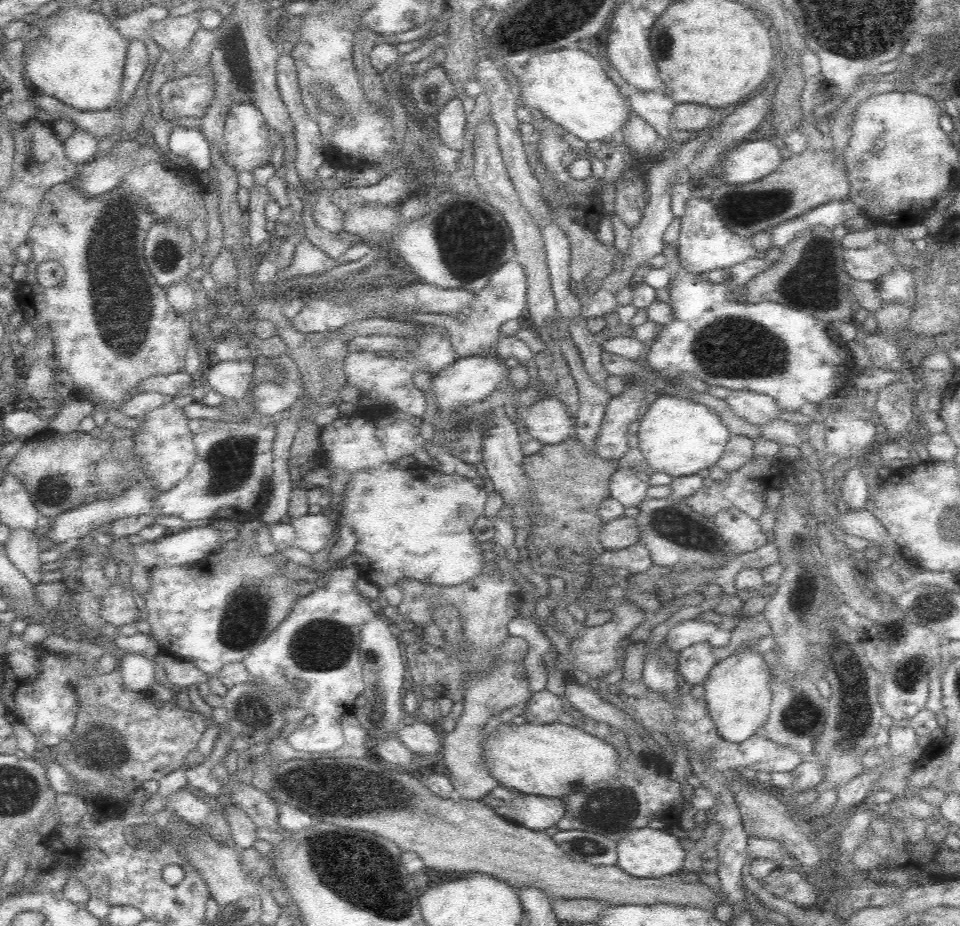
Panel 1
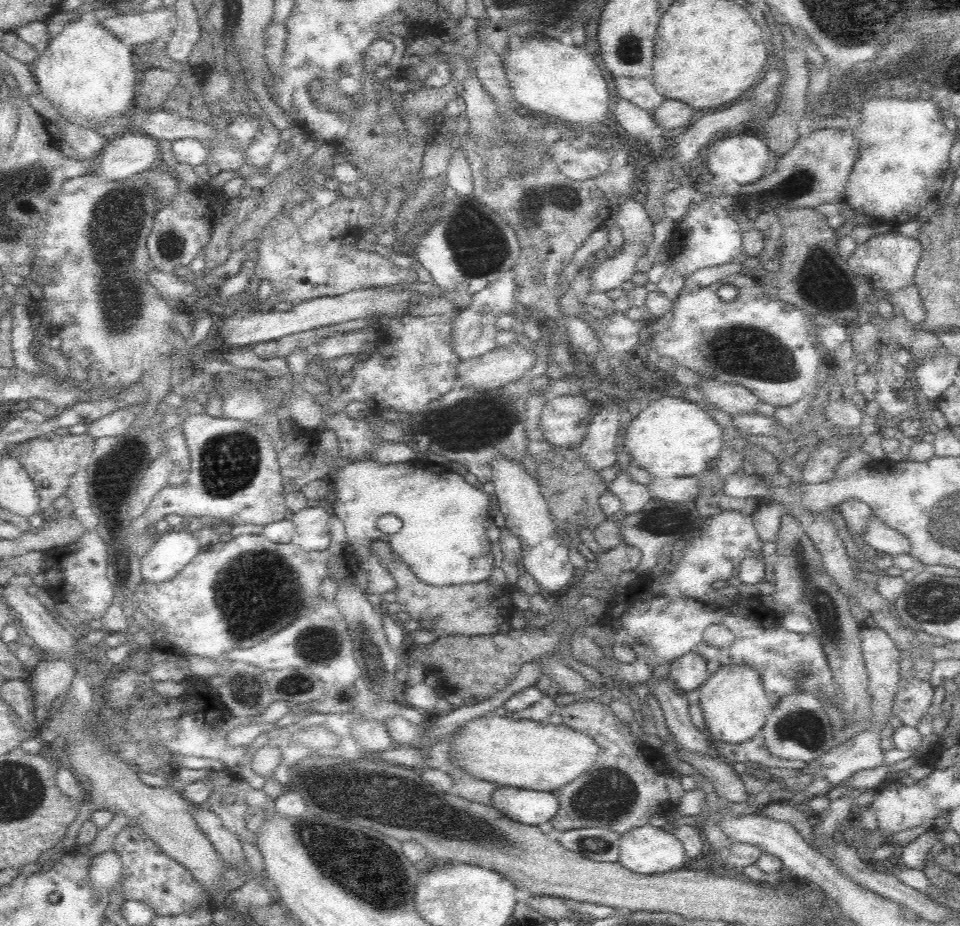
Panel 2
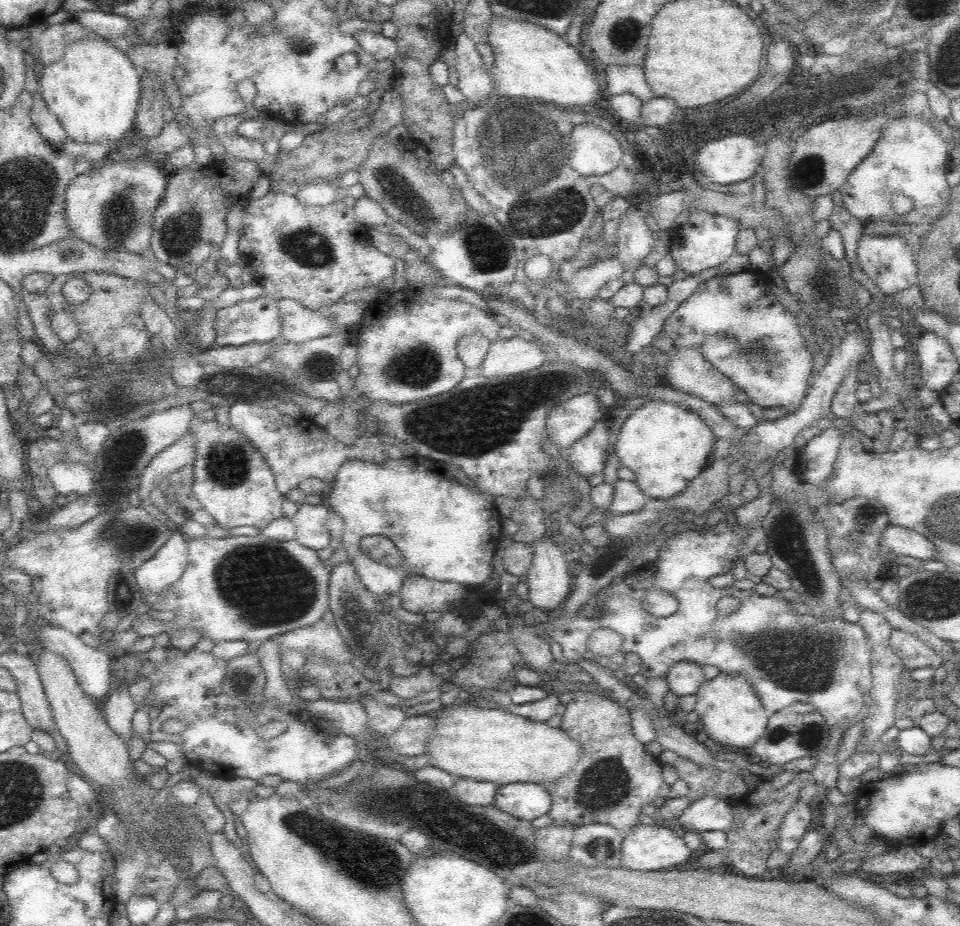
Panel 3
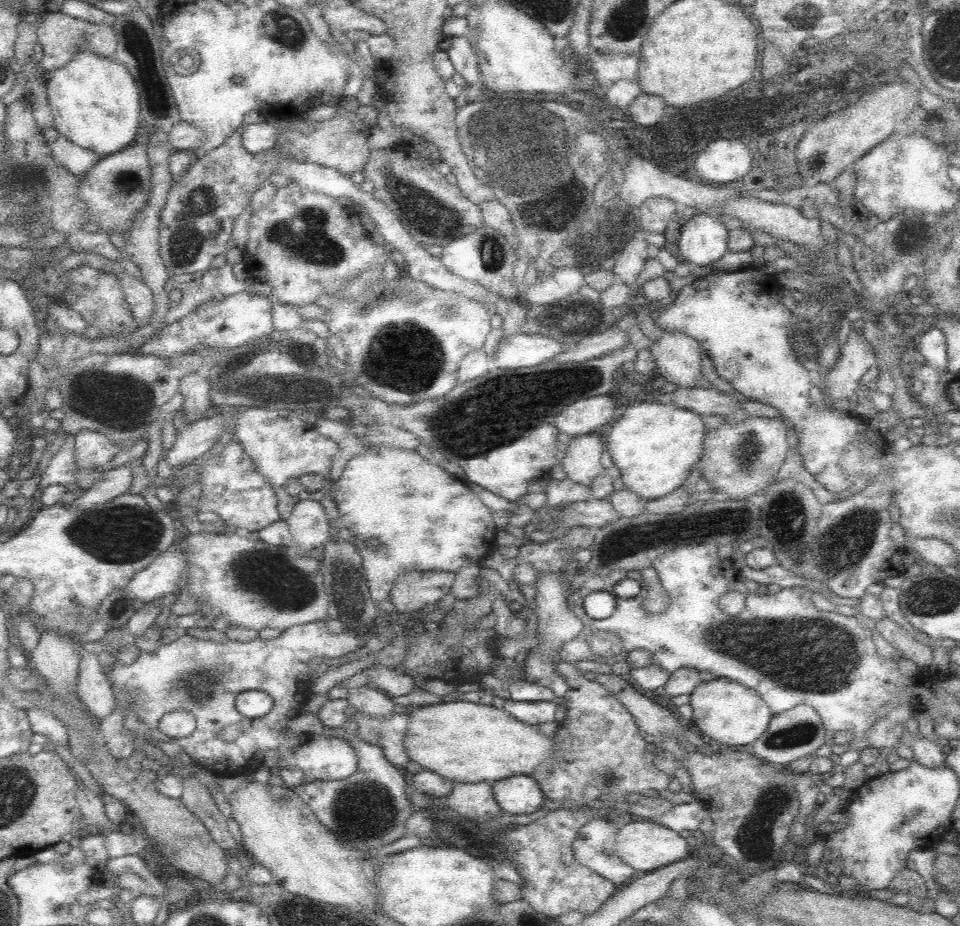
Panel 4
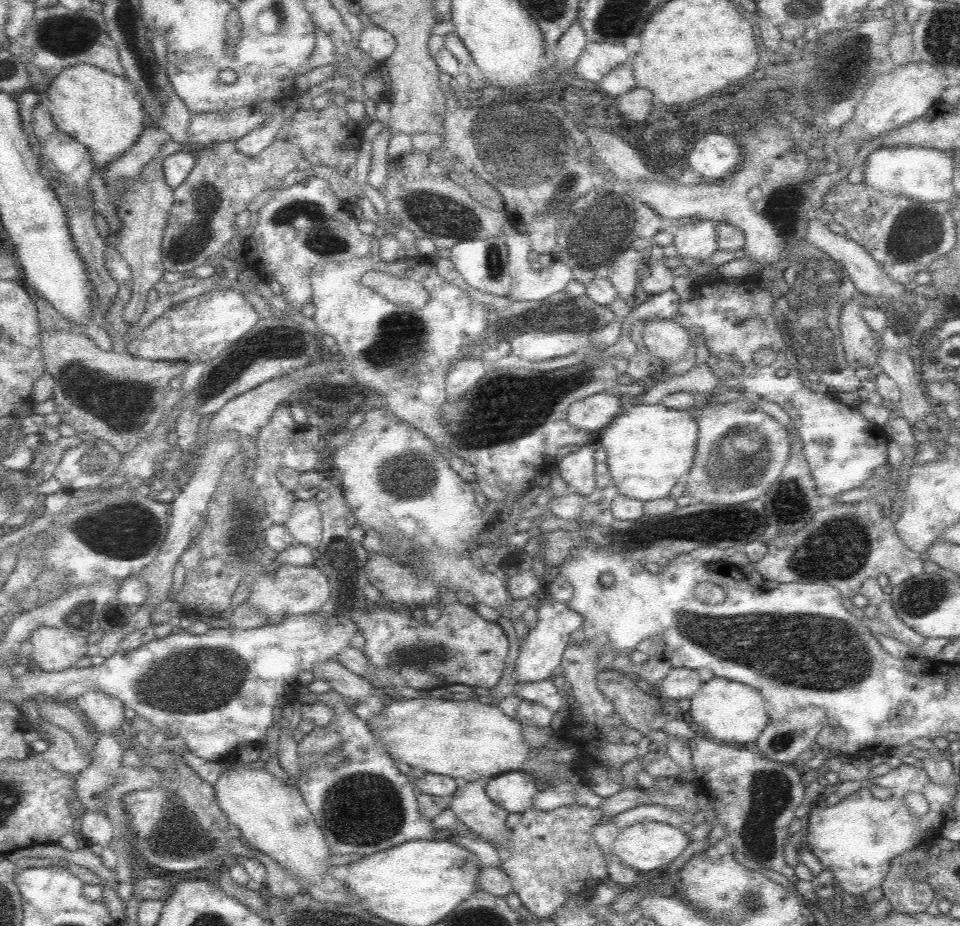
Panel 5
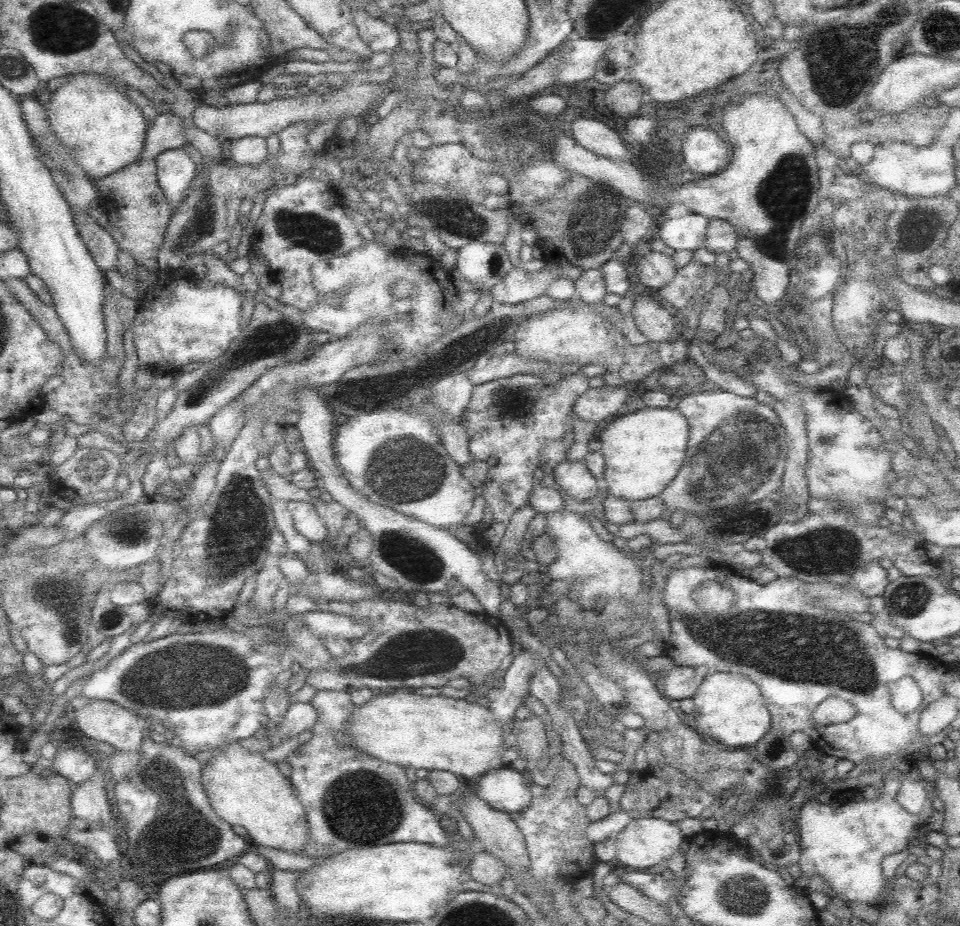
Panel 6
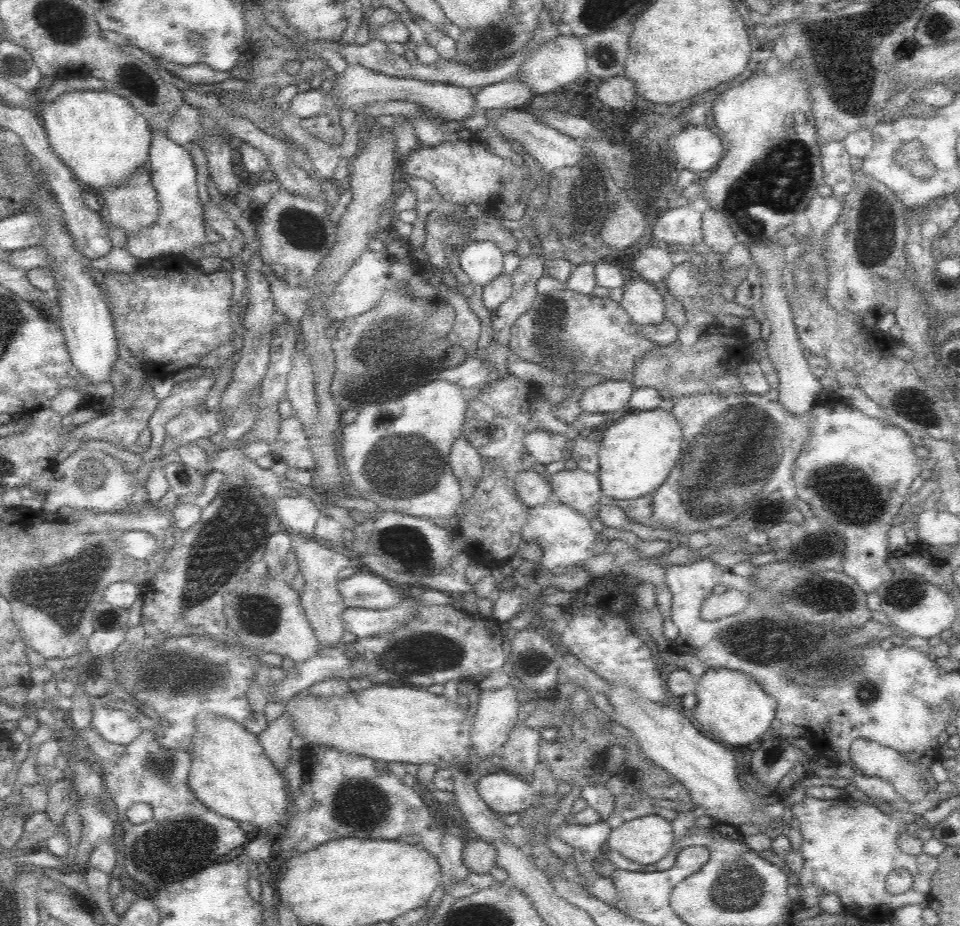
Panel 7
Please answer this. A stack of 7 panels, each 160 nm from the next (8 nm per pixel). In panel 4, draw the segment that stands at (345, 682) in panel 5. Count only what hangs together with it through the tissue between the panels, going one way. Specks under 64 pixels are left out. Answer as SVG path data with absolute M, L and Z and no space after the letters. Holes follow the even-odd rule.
M357 679L348 680L350 689L348 690L348 704L351 712L363 712L368 716L382 718L394 712L394 702L384 692L369 685L362 685Z

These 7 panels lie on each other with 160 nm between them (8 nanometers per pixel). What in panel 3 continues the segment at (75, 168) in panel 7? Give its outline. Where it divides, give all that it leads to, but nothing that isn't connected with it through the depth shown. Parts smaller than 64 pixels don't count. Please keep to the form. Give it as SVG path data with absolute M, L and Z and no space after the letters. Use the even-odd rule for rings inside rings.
M101 38L76 40L66 46L63 56L56 62L43 66L40 80L42 98L59 124L66 131L66 138L81 143L107 143L113 147L124 142L126 134L135 124L140 96L142 96L141 75L138 68L128 59L125 45L104 41Z

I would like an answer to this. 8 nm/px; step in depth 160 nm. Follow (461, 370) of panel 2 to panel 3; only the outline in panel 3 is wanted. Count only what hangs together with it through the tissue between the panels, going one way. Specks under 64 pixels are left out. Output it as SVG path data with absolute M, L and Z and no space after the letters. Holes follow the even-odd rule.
M515 336L491 344L478 372L484 376L514 376L534 370L547 360L542 342Z

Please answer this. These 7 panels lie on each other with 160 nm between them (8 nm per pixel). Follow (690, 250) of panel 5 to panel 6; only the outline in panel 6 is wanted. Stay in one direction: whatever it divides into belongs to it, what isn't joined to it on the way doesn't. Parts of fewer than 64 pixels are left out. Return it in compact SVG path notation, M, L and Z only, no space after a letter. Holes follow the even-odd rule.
M664 216L657 221L653 236L660 237L674 250L695 251L704 247L708 220L705 216L682 216L672 220Z

